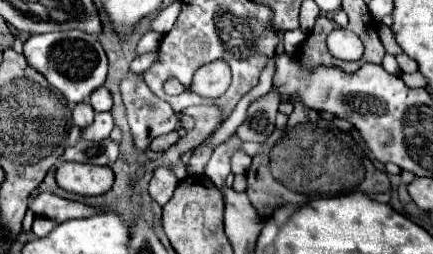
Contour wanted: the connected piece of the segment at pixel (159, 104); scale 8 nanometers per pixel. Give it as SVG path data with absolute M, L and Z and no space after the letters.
M141 75L125 77L121 81L121 95L137 149L147 149L155 137L177 129L179 115L167 101L149 91Z

